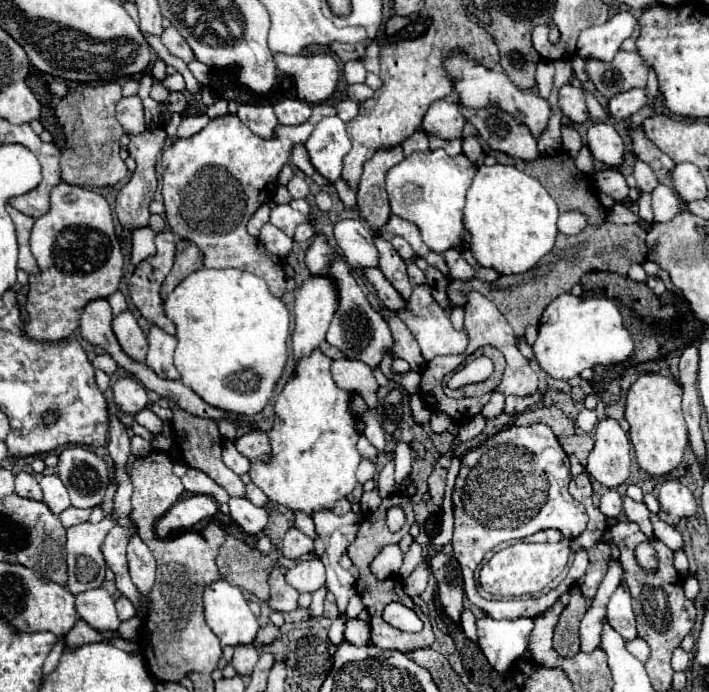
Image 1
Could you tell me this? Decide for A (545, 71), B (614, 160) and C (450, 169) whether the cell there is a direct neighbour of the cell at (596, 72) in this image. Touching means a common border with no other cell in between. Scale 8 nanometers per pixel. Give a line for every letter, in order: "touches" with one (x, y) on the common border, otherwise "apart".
A: apart
B: apart
C: apart

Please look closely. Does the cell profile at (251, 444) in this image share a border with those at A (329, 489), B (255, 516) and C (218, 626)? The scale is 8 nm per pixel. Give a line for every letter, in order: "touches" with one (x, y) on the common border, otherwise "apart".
A: touches (270, 450)
B: apart
C: apart

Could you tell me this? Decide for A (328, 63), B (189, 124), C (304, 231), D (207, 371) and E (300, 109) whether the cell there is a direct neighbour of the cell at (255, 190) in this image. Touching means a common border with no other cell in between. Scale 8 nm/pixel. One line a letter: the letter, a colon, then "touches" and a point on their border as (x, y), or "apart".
A: touches (319, 103)
B: touches (195, 132)
C: apart
D: touches (263, 279)
E: touches (301, 122)

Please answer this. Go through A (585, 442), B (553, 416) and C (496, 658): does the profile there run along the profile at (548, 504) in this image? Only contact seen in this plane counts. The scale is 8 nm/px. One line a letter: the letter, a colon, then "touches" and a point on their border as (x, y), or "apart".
A: touches (562, 448)
B: touches (537, 422)
C: touches (508, 619)

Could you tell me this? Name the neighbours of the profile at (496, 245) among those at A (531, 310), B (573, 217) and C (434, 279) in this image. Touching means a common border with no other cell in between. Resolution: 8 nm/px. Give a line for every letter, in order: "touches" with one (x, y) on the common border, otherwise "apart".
A: touches (535, 264)
B: touches (556, 223)
C: apart

